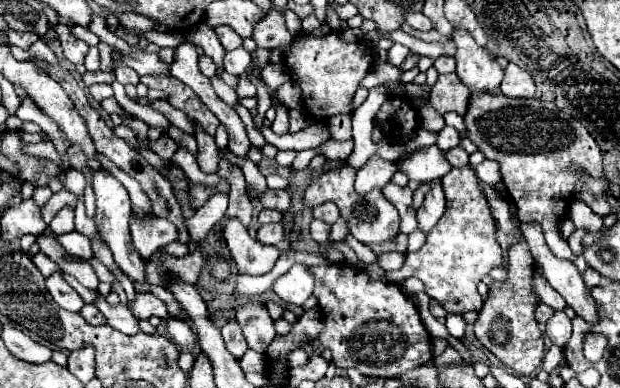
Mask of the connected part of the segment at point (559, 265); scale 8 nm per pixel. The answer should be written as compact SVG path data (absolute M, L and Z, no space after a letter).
M521 225L521 231L525 235L525 241L529 243L535 263L543 269L549 285L559 291L565 303L573 307L579 317L583 317L585 321L595 321L595 301L591 299L591 293L585 287L577 267L571 261L559 259L551 253L539 225Z

